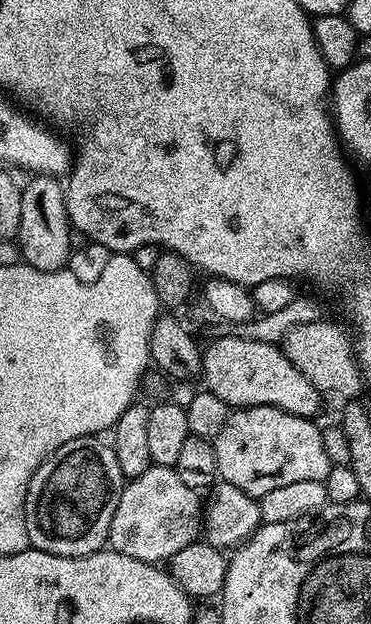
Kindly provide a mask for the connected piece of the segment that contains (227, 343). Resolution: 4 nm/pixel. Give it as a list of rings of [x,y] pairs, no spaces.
[[[232,336],[215,338],[212,343],[202,353],[201,378],[206,379],[205,390],[215,394],[227,407],[275,407],[305,419],[317,416],[318,390],[288,361],[281,346]]]

